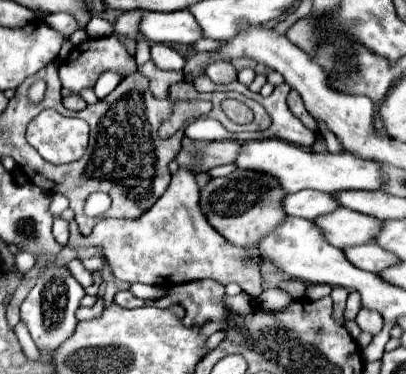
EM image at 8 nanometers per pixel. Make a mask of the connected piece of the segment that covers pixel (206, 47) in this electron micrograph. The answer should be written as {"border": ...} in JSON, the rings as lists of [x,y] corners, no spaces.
{"border":[[[202,39],[200,43],[196,43],[194,45],[194,49],[186,55],[186,59],[190,57],[190,55],[194,55],[194,53],[198,53],[198,51],[216,51],[216,49],[220,49],[224,43],[222,41],[214,41],[214,39]]]}

